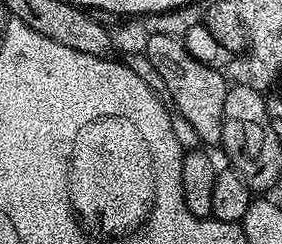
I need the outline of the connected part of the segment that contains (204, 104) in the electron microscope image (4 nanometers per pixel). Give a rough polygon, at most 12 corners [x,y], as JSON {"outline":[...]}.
{"outline":[[175,35],[143,54],[201,144],[220,143],[230,83]]}

